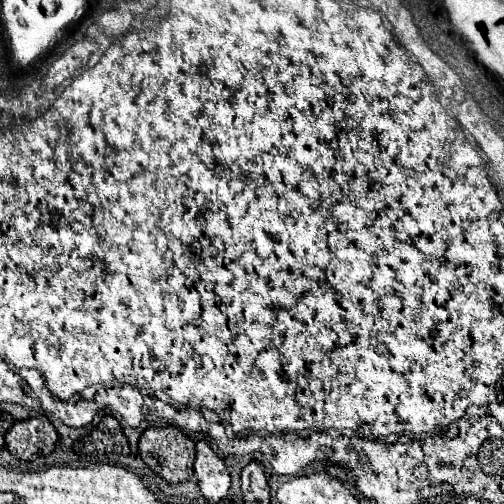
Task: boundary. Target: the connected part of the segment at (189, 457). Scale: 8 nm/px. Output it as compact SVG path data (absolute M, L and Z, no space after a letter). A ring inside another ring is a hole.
M172 426L148 428L140 436L140 458L168 484L194 476L194 442Z

